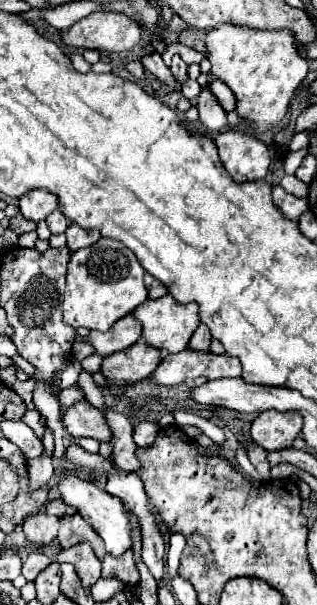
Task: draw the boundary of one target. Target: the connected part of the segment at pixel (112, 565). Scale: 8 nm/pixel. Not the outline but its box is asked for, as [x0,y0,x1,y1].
[99,553,139,587]

